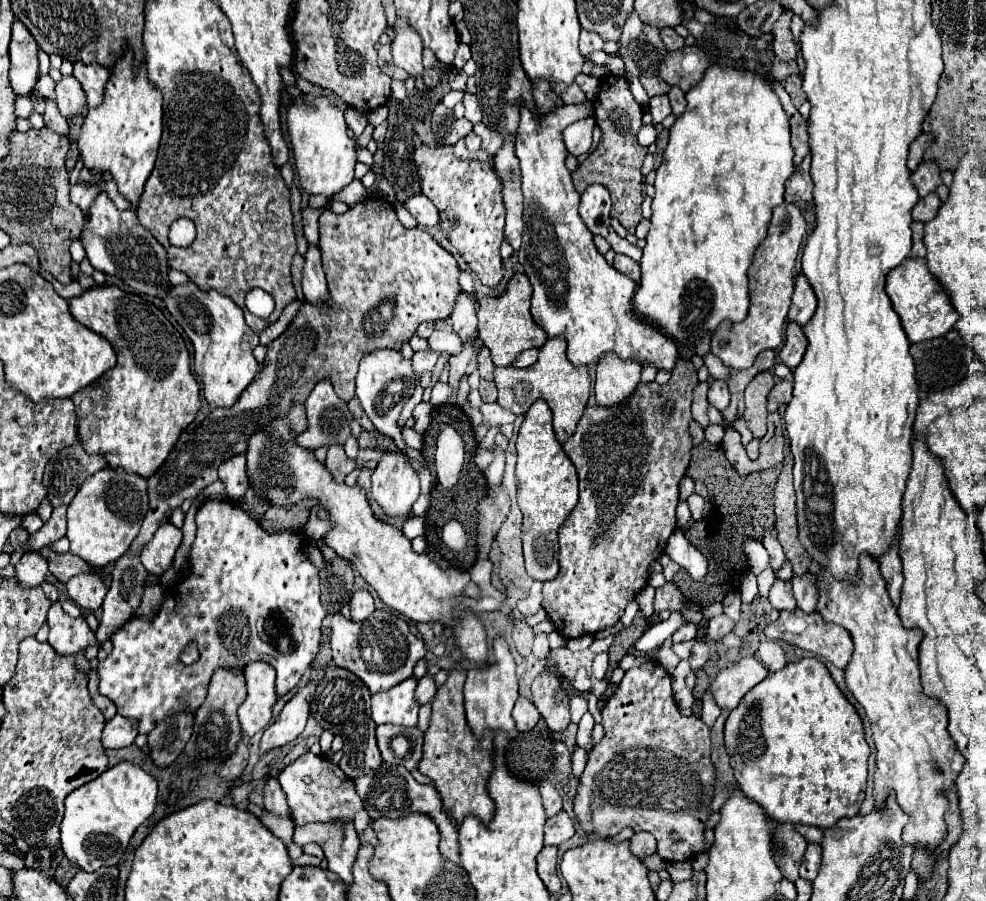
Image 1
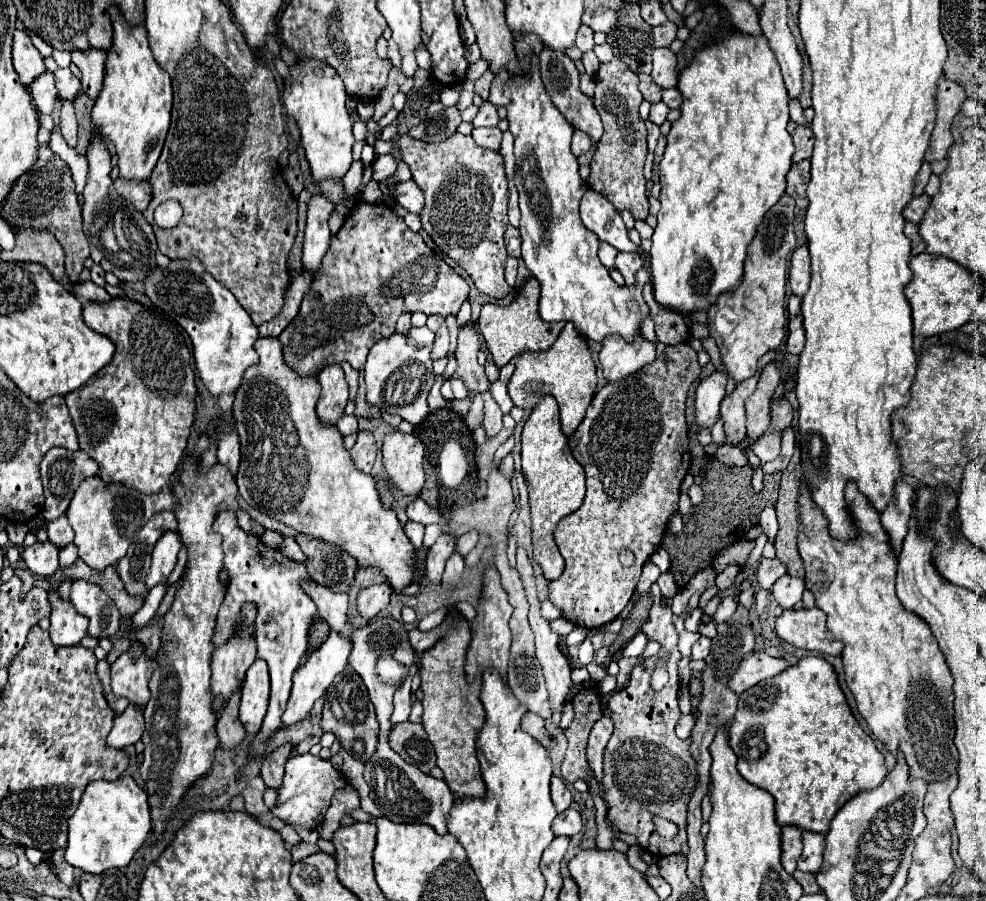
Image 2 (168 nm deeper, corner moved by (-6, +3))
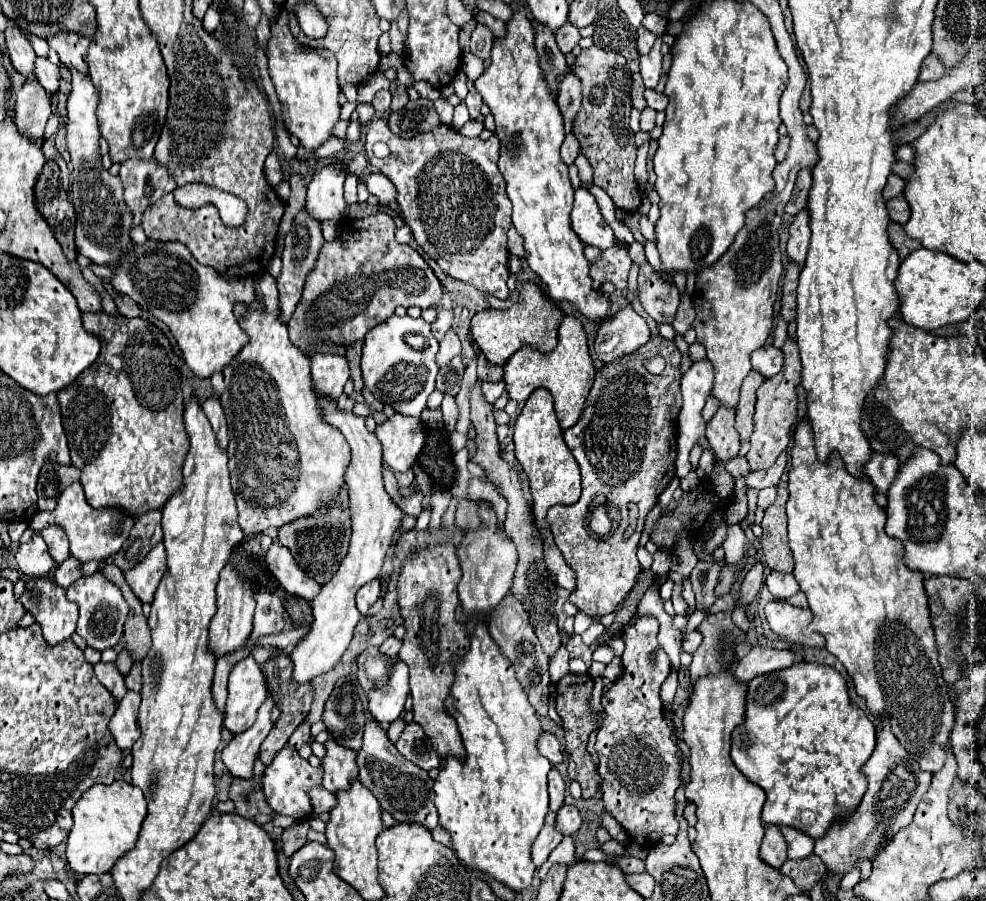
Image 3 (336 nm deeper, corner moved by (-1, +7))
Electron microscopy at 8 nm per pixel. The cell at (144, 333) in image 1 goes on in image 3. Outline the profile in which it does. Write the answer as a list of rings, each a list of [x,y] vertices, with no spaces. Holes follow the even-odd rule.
[[[84,312],[82,320],[84,330],[100,338],[102,350],[94,364],[58,392],[72,466],[82,472],[80,484],[92,508],[120,508],[134,518],[140,518],[144,512],[160,510],[168,498],[182,488],[182,464],[190,442],[182,420],[184,398],[178,358],[168,338],[148,320],[114,318],[104,312]]]

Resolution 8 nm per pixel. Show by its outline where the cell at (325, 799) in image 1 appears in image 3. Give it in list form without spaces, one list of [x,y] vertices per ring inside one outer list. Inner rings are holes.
[[[286,746],[278,752],[278,756],[266,766],[264,776],[262,776],[262,790],[264,790],[272,810],[278,814],[292,816],[296,820],[304,820],[306,816],[312,814],[312,804],[310,804],[306,792],[320,784],[322,784],[322,768],[312,768],[310,762],[302,760],[298,756],[298,752],[290,746]]]

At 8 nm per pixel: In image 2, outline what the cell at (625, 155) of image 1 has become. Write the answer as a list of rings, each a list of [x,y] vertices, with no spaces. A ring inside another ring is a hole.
[[[613,60],[601,64],[599,72],[595,74],[595,108],[603,120],[603,136],[597,146],[597,152],[591,160],[591,176],[587,186],[603,192],[613,206],[621,210],[629,210],[635,220],[645,220],[649,216],[647,204],[647,180],[643,176],[643,164],[647,156],[647,128],[645,122],[639,118],[639,104],[643,94],[637,88],[637,74],[631,72],[621,60]]]

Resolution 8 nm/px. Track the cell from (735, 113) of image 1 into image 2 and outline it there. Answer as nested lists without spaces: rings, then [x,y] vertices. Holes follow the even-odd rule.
[[[737,32],[731,38],[713,44],[705,50],[701,50],[695,60],[681,72],[681,80],[677,84],[677,88],[683,94],[683,104],[681,104],[681,118],[677,122],[673,122],[671,132],[667,134],[667,145],[663,160],[659,164],[659,176],[661,176],[661,210],[657,214],[657,228],[653,234],[653,246],[649,252],[649,260],[651,260],[651,278],[653,278],[653,294],[655,300],[665,306],[671,308],[675,312],[681,314],[691,314],[697,310],[709,310],[717,298],[721,294],[729,294],[731,290],[735,290],[741,284],[743,278],[743,262],[747,258],[747,248],[753,242],[755,234],[757,234],[757,226],[763,222],[765,212],[775,206],[779,202],[779,198],[785,194],[785,174],[791,168],[791,156],[795,152],[791,134],[787,132],[787,122],[789,122],[789,108],[787,108],[787,88],[783,84],[783,76],[781,76],[781,68],[777,64],[777,58],[773,56],[773,50],[769,48],[769,44],[761,38],[753,38],[749,34]]]

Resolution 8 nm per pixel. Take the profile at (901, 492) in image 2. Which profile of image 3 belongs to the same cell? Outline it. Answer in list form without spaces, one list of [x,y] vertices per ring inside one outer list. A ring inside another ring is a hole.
[[[872,452],[872,458],[868,460],[868,464],[864,464],[864,472],[870,476],[872,484],[880,492],[886,492],[890,488],[898,468],[900,460],[892,454],[882,454],[882,452]]]

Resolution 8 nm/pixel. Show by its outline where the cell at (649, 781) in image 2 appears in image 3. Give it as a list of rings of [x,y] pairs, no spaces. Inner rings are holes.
[[[648,616],[636,618],[636,620],[624,630],[624,636],[622,636],[622,638],[624,638],[624,642],[626,642],[626,650],[624,650],[624,654],[620,656],[620,658],[622,658],[622,676],[620,676],[620,678],[610,686],[610,690],[602,696],[602,706],[604,706],[604,710],[606,710],[606,718],[604,718],[604,722],[602,722],[602,726],[600,726],[598,734],[596,734],[596,744],[594,744],[596,754],[598,754],[598,760],[600,760],[600,764],[598,764],[598,774],[602,776],[602,800],[604,800],[604,810],[632,836],[634,842],[638,842],[640,846],[644,846],[644,844],[648,842],[648,848],[654,848],[654,846],[658,844],[660,836],[664,836],[664,834],[676,835],[676,832],[678,832],[678,824],[676,824],[676,818],[674,818],[674,792],[676,792],[676,788],[680,786],[680,750],[678,750],[678,746],[676,746],[674,740],[672,740],[672,728],[664,722],[662,700],[660,700],[660,686],[662,686],[662,682],[666,680],[666,676],[670,674],[670,660],[668,660],[666,652],[658,646],[656,636],[658,636],[658,622],[656,622],[656,620],[650,620]]]

